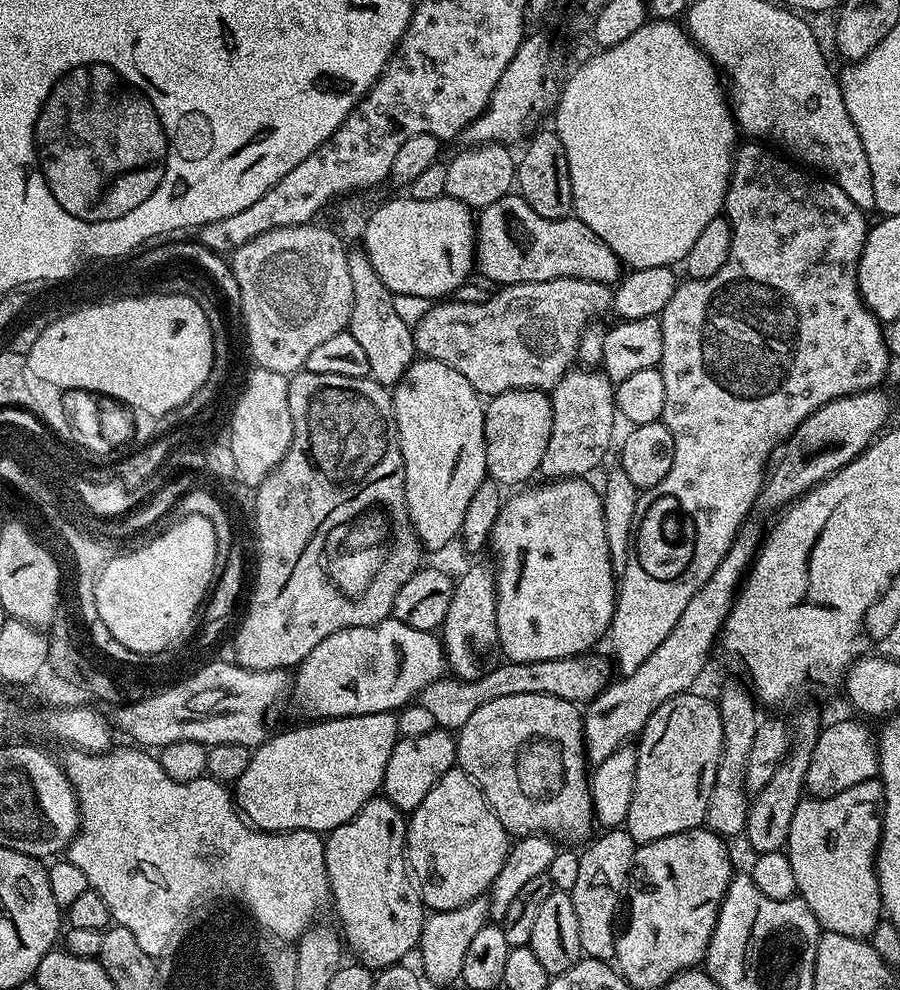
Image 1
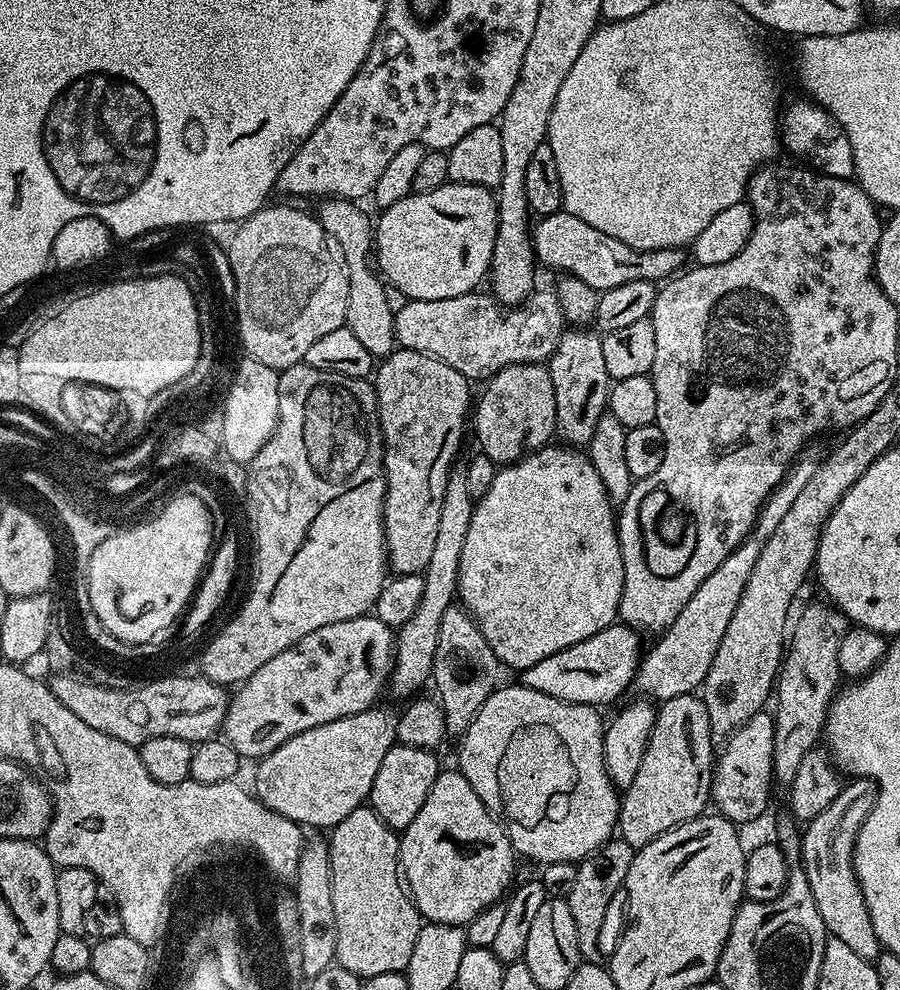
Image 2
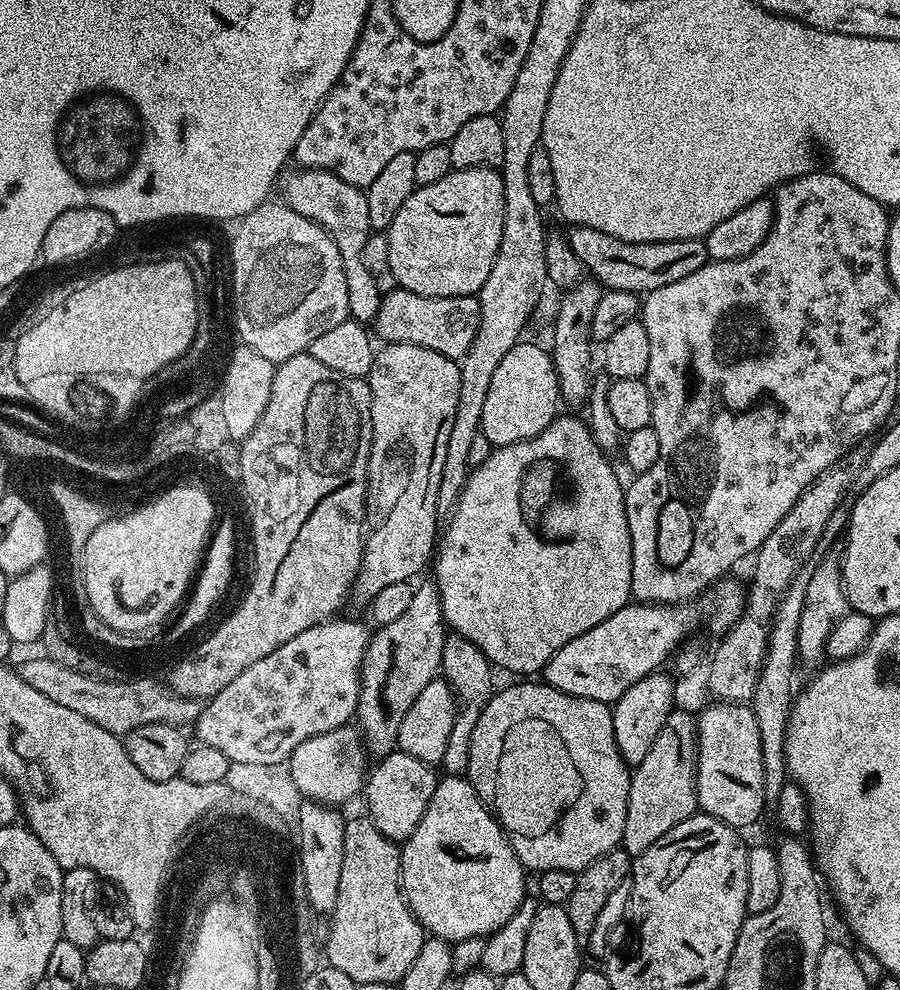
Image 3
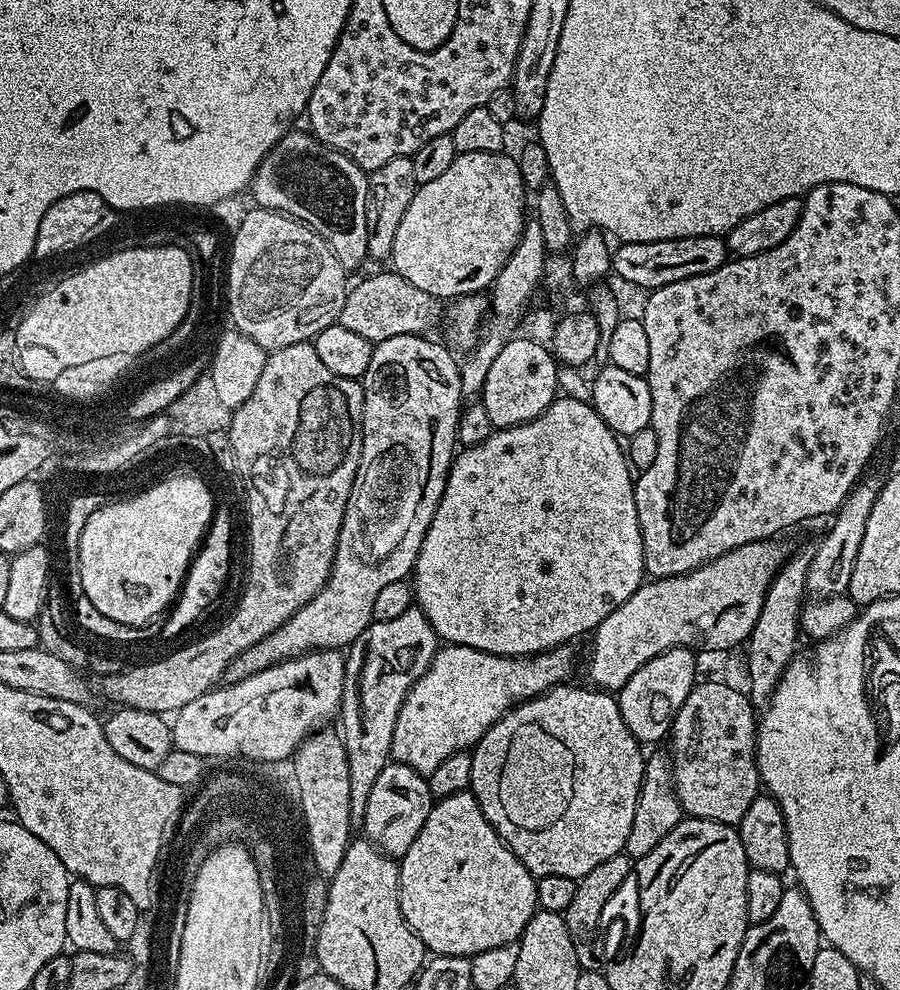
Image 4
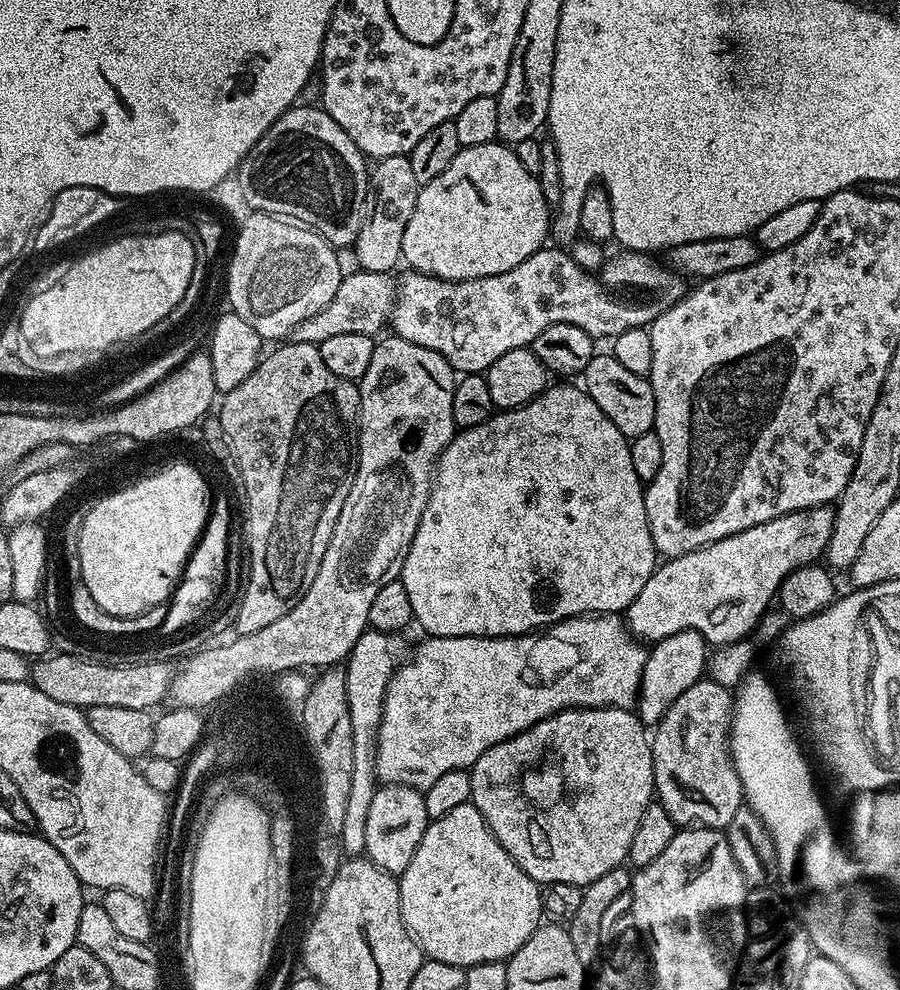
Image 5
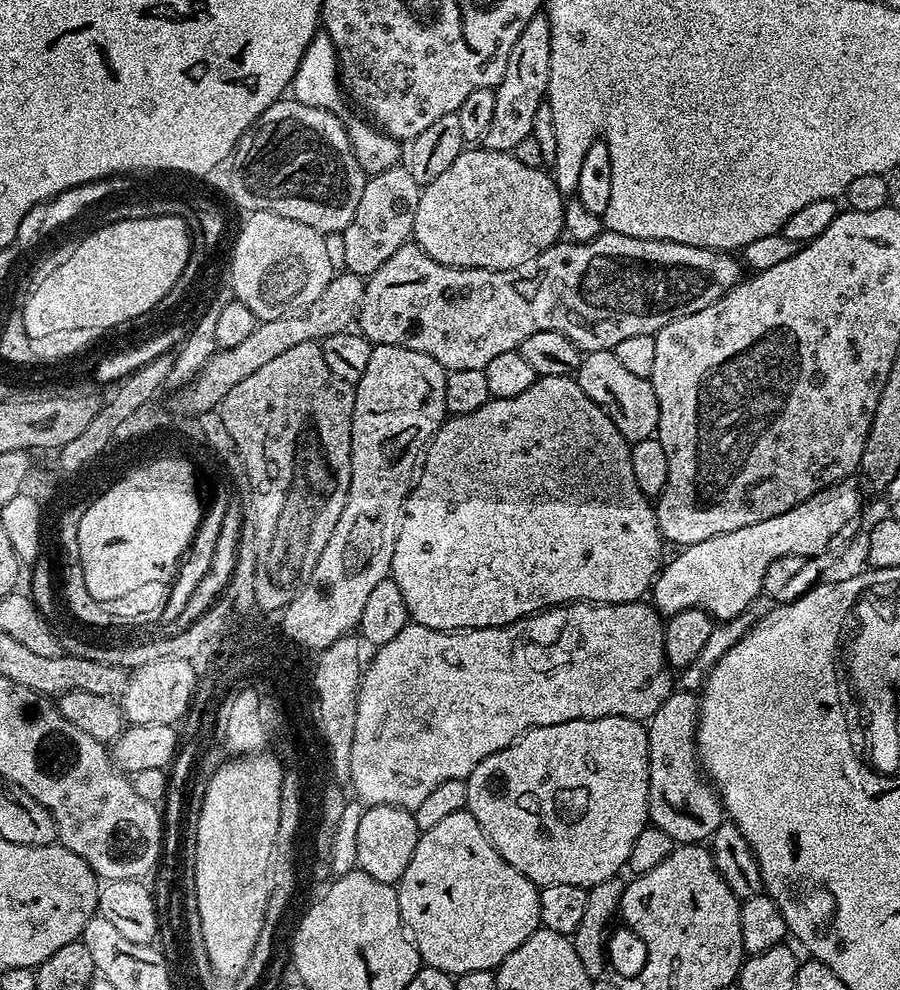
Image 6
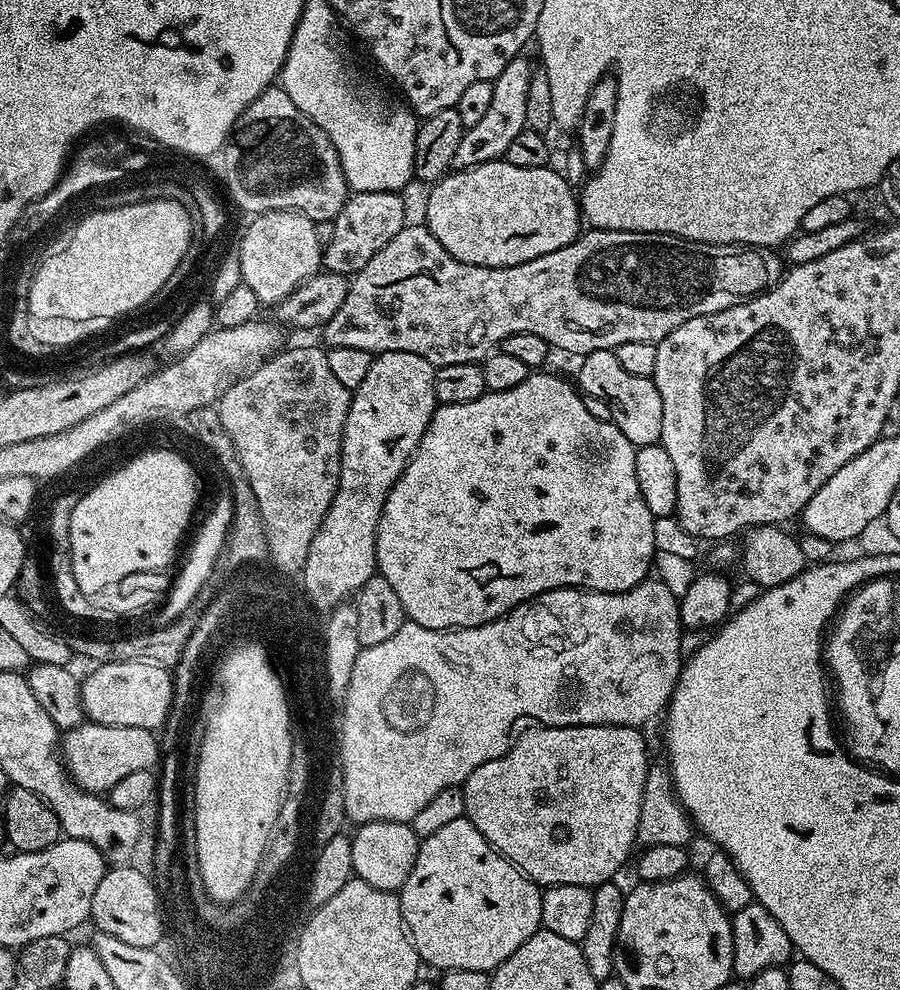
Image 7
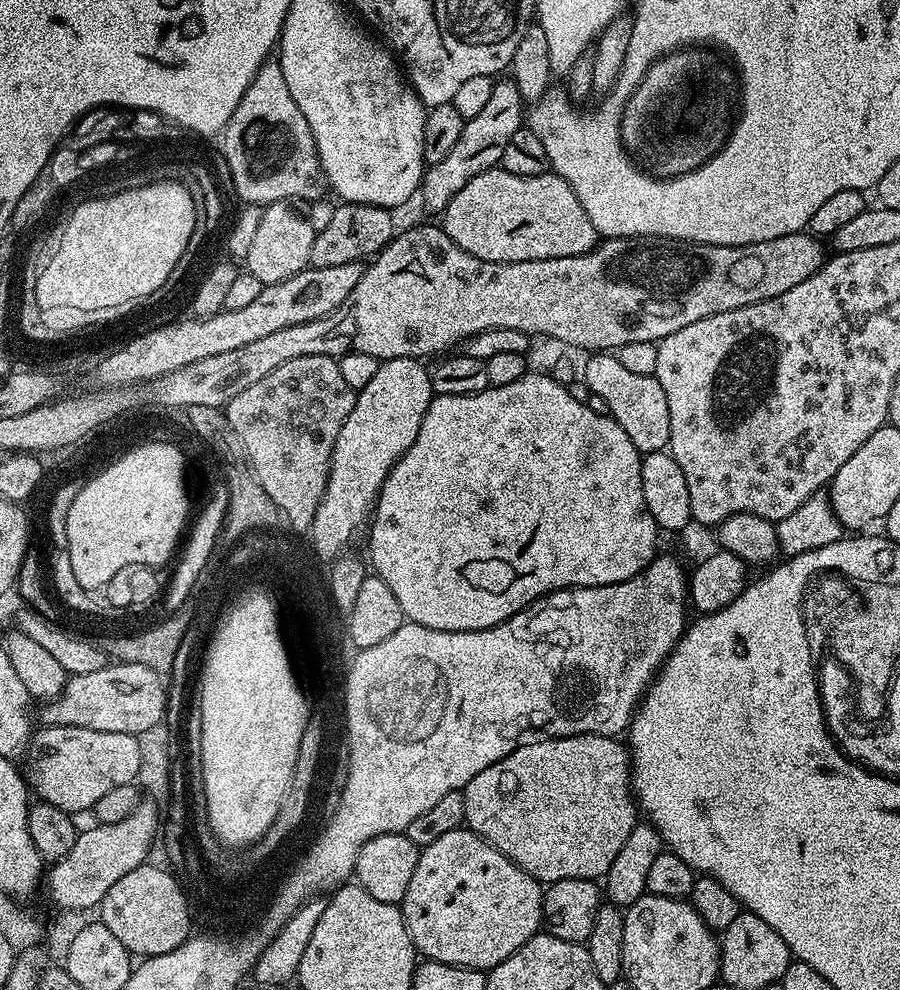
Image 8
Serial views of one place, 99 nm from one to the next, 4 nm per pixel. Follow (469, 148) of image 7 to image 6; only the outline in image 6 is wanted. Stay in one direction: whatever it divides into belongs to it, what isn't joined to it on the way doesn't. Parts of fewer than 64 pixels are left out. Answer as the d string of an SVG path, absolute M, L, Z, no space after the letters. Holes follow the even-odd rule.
M537 14L526 22L522 34L518 34L518 42L510 49L510 58L506 62L506 74L502 74L502 82L494 91L494 118L490 122L490 130L486 130L482 141L483 147L495 152L515 153L518 142L532 134L534 126L534 110L545 103L550 82L550 22L547 15Z

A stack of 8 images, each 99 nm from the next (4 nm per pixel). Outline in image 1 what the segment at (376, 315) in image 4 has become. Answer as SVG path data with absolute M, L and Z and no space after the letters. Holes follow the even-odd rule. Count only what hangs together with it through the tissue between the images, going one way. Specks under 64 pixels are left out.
M554 278L550 282L506 284L493 291L487 302L475 304L457 298L436 302L414 325L412 340L421 357L454 366L481 397L491 398L511 388L550 390L577 363L576 351L589 323L612 307L613 289L602 282L578 278Z

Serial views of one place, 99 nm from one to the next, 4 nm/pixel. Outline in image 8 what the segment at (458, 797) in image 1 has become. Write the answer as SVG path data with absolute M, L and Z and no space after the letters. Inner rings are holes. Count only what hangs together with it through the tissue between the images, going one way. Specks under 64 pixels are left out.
M465 826L423 845L402 905L417 953L459 968L490 970L541 931L542 885Z

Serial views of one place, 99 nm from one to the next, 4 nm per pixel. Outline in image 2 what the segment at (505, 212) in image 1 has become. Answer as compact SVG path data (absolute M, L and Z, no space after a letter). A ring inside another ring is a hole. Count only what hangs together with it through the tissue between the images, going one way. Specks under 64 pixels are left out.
M563 210L554 213L552 216L543 217L539 221L540 225L537 223L535 225L532 234L532 245L536 248L536 258L541 265L544 264L548 268L560 268L564 267L563 271L570 276L577 276L582 278L582 282L586 282L586 286L595 288L597 292L608 292L611 288L617 288L618 286L626 286L626 282L638 282L639 280L650 280L653 282L667 282L672 279L673 276L677 275L685 267L684 256L686 260L686 252L684 248L663 248L662 250L650 250L649 252L643 252L638 250L634 246L626 246L626 242L618 242L618 238L610 238L610 234L602 234L602 230L594 230L594 226L588 225L586 222L582 222L582 218L574 218L574 214L565 212Z

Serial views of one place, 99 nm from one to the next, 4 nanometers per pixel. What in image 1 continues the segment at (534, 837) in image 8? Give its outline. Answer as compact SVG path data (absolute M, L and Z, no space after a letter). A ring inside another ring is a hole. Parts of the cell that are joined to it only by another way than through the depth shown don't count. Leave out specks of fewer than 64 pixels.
M510 694L502 698L494 698L494 702L486 702L486 706L478 706L478 710L474 710L474 714L470 714L466 726L458 729L455 741L458 767L482 790L486 802L491 806L493 814L498 818L498 822L502 822L502 826L508 832L509 837L519 838L521 836L547 834L563 841L562 839L568 840L571 836L584 836L591 828L594 828L590 765L584 750L584 717L577 705L572 704L569 700L554 698L546 694Z

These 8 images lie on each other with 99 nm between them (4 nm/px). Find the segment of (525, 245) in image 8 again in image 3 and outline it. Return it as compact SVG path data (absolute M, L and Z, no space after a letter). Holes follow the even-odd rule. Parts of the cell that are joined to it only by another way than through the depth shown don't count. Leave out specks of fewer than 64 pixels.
M458 168L446 174L446 178L438 178L430 186L419 186L415 192L402 202L398 214L394 214L394 222L386 230L388 236L388 260L386 267L393 272L399 287L423 296L476 296L480 287L490 278L490 266L494 266L494 258L498 254L498 246L502 242L504 226L504 195L502 194L502 178L496 168Z

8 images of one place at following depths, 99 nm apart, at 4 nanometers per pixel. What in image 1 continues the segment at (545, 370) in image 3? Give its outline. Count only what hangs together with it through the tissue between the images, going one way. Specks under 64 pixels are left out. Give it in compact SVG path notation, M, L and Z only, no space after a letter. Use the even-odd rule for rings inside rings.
M511 388L502 394L491 397L484 410L484 441L486 442L486 466L488 476L501 486L524 486L539 473L542 454L550 442L552 425L552 397L547 391L538 388Z

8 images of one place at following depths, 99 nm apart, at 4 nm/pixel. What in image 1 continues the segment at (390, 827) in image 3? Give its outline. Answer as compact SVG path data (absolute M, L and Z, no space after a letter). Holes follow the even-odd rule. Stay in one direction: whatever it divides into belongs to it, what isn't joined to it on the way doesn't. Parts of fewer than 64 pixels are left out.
M437 726L426 734L401 736L390 754L390 762L384 767L382 794L399 812L410 814L420 805L422 798L434 790L438 778L454 767L457 767L456 741L451 731Z

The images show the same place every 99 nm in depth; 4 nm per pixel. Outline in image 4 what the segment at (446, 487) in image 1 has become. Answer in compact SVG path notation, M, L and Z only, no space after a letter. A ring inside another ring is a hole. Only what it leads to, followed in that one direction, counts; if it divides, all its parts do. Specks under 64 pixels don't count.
M424 334L399 336L381 340L373 347L370 366L366 366L366 374L362 377L362 454L354 486L346 502L346 514L342 518L342 530L338 532L336 553L328 581L310 603L298 609L278 630L234 658L226 673L229 681L250 678L250 674L258 670L266 670L278 662L307 652L319 652L322 648L347 649L358 638L358 634L362 634L362 630L366 630L372 623L378 593L385 586L390 586L390 582L405 579L415 569L422 542L426 538L426 530L430 530L430 522L444 493L448 472L458 448L456 427L462 411L457 357L452 357L453 353L443 343L435 344L428 339L432 338Z

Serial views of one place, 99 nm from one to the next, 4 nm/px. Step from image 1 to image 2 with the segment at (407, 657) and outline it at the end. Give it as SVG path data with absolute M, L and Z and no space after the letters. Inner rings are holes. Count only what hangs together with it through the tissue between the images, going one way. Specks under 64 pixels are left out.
M375 614L359 616L346 622L334 622L330 626L322 626L322 630L306 634L306 638L290 646L290 650L282 650L278 658L270 658L266 666L254 670L252 677L235 689L236 696L234 692L228 701L228 713L224 716L223 739L232 744L234 750L238 750L241 758L248 759L249 756L256 762L278 750L278 746L290 738L314 726L366 711L377 703L376 692L383 688L385 691L394 659L393 644L393 629L388 628L386 622L379 620Z

